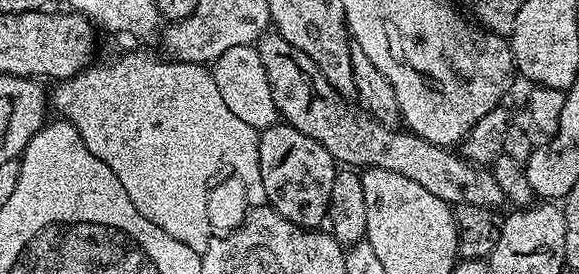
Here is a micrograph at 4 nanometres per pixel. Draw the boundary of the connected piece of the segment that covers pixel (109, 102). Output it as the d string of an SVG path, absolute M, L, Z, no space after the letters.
M127 53L124 57L115 57L112 61L105 62L104 65L92 63L77 75L68 77L66 81L58 82L54 86L56 89L55 93L53 89L53 105L54 108L56 105L63 112L60 114L70 121L73 127L77 127L83 145L89 147L89 151L93 151L93 155L97 155L97 159L101 159L101 163L105 163L105 167L112 169L117 175L117 179L121 179L121 187L125 187L125 195L129 195L129 199L133 199L133 207L137 207L137 211L141 211L141 215L145 215L145 219L149 219L149 223L161 227L161 231L165 231L165 235L173 235L173 239L177 239L177 243L185 243L185 247L193 247L193 251L197 251L201 255L207 249L206 213L203 211L204 186L207 185L208 178L226 169L258 176L259 133L253 127L249 127L249 123L237 119L237 115L233 115L233 111L229 111L229 107L225 107L225 99L221 99L221 91L217 91L217 83L211 78L210 68L184 61L162 60L154 61L153 58L146 57L143 53Z

